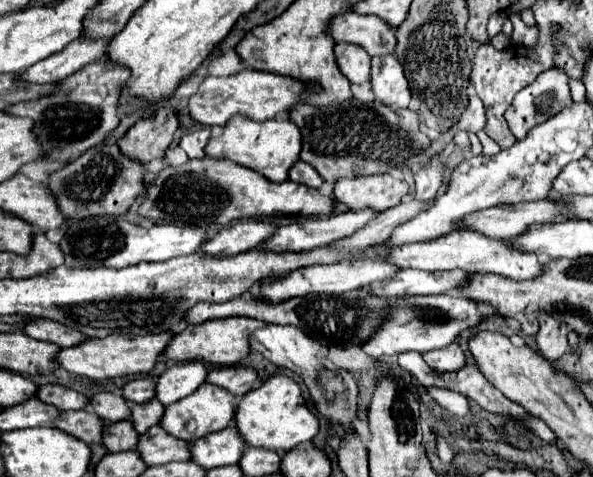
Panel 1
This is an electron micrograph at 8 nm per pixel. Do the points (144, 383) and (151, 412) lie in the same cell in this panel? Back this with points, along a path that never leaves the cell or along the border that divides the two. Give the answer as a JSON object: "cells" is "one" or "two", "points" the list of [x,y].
{"cells":"two","points":[[131,404],[142,404],[143,402],[147,402],[147,400],[154,399]]}

